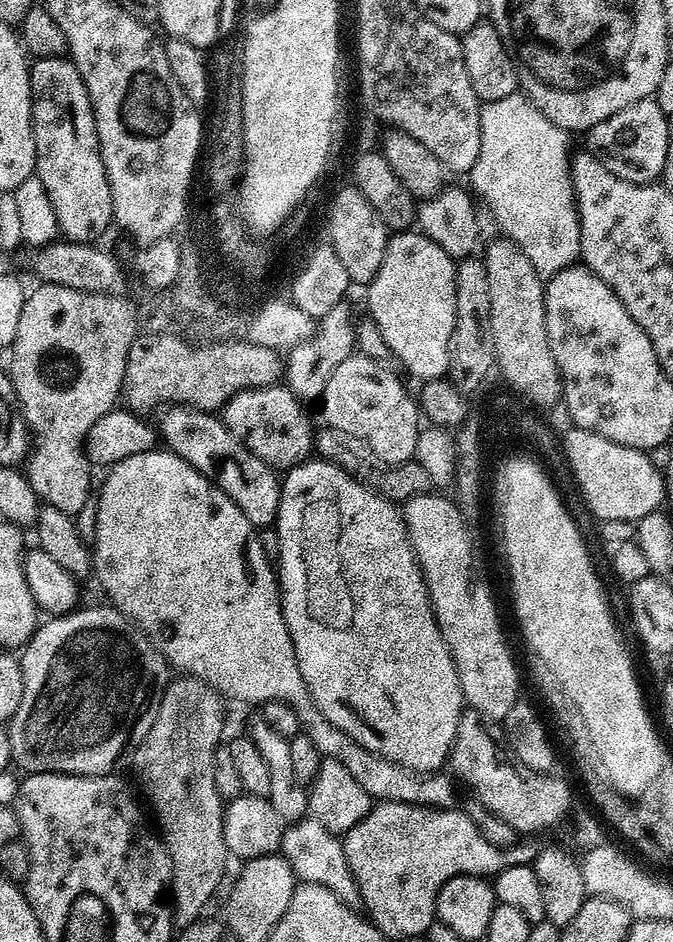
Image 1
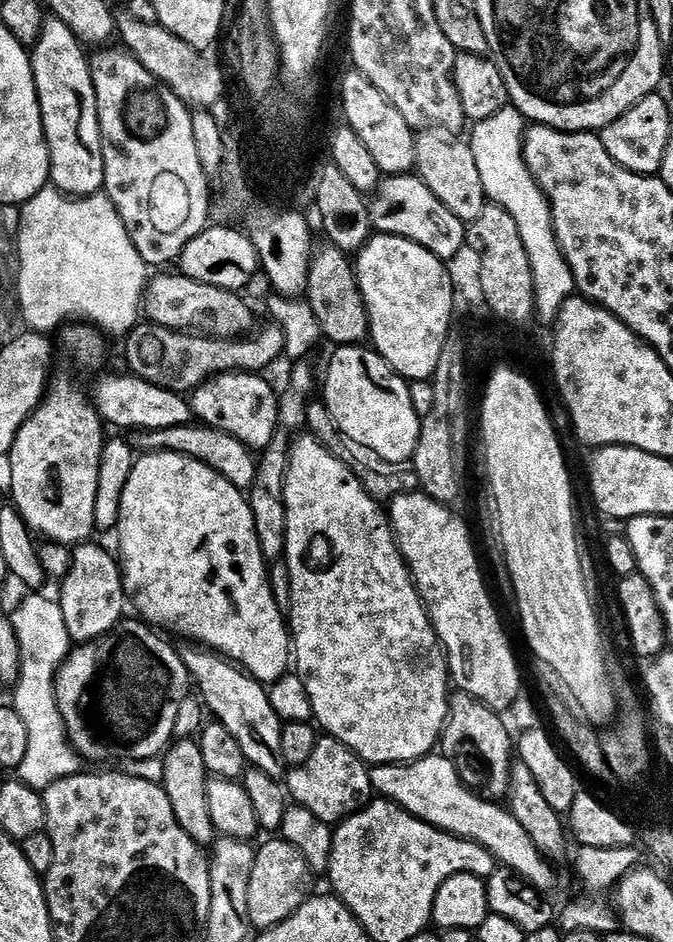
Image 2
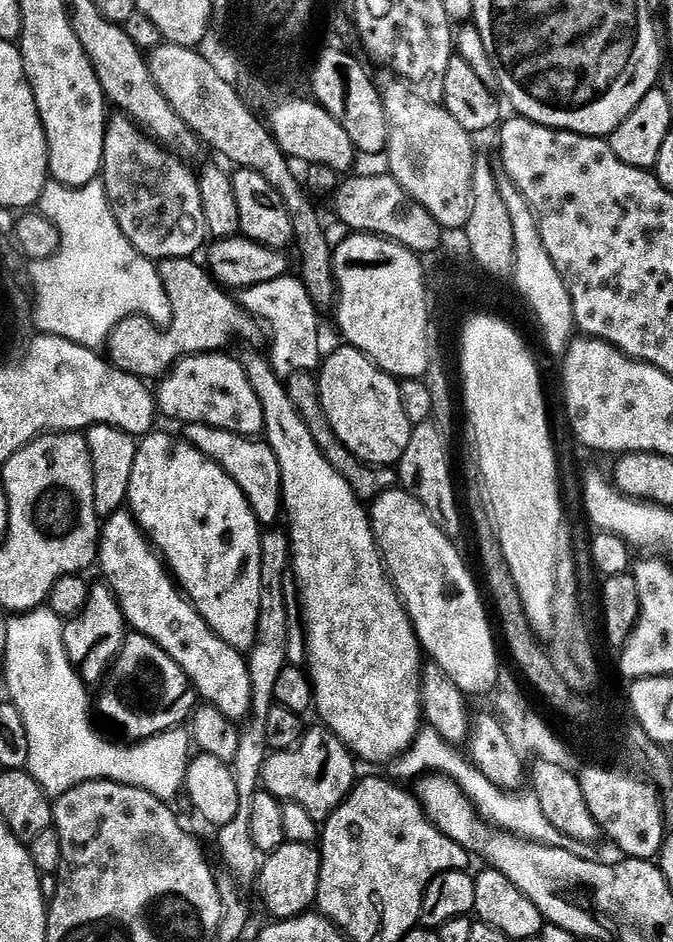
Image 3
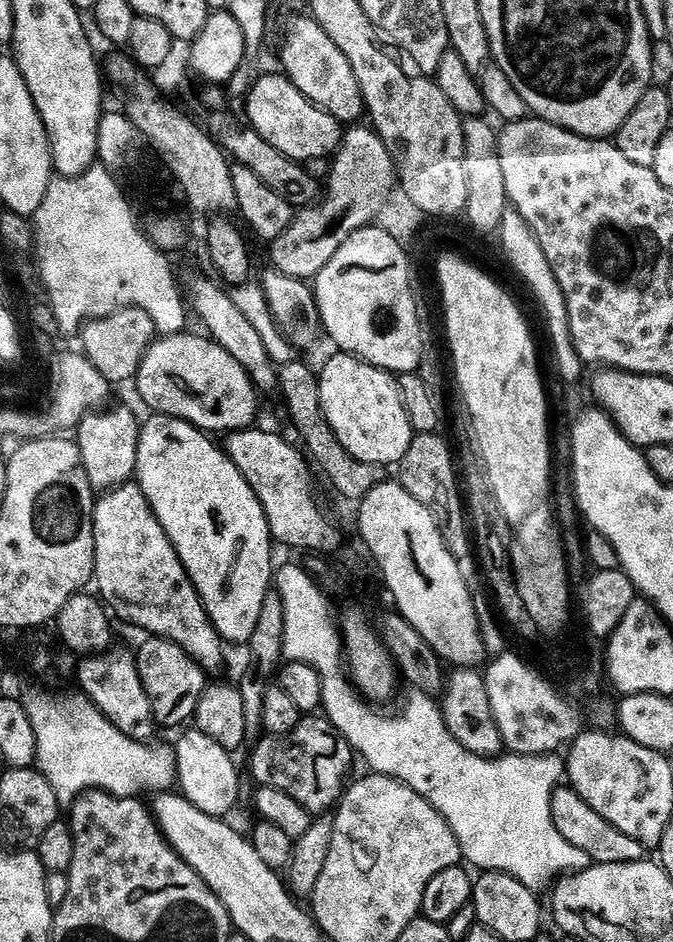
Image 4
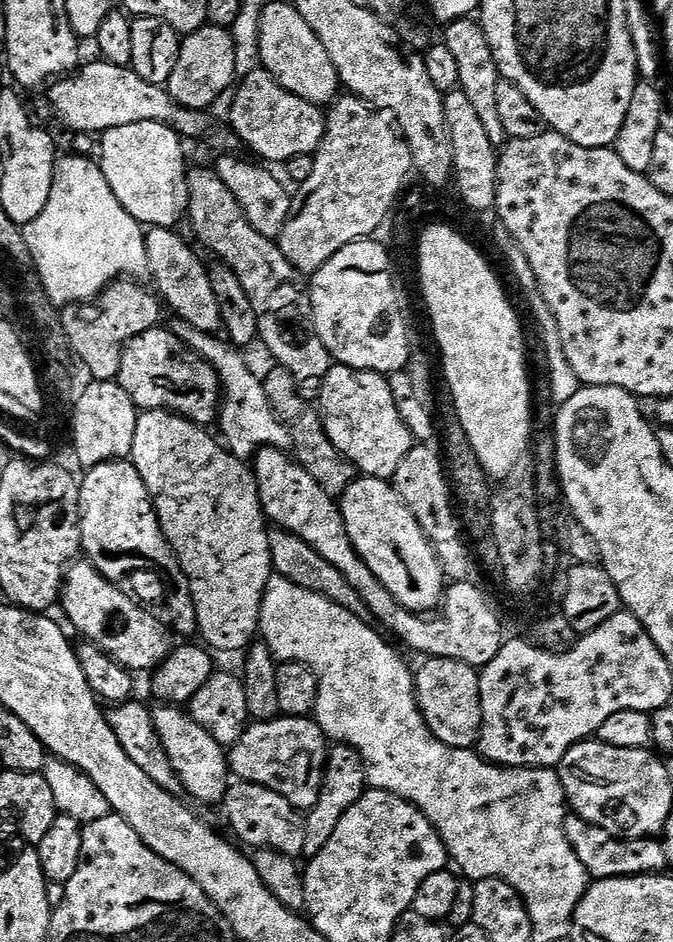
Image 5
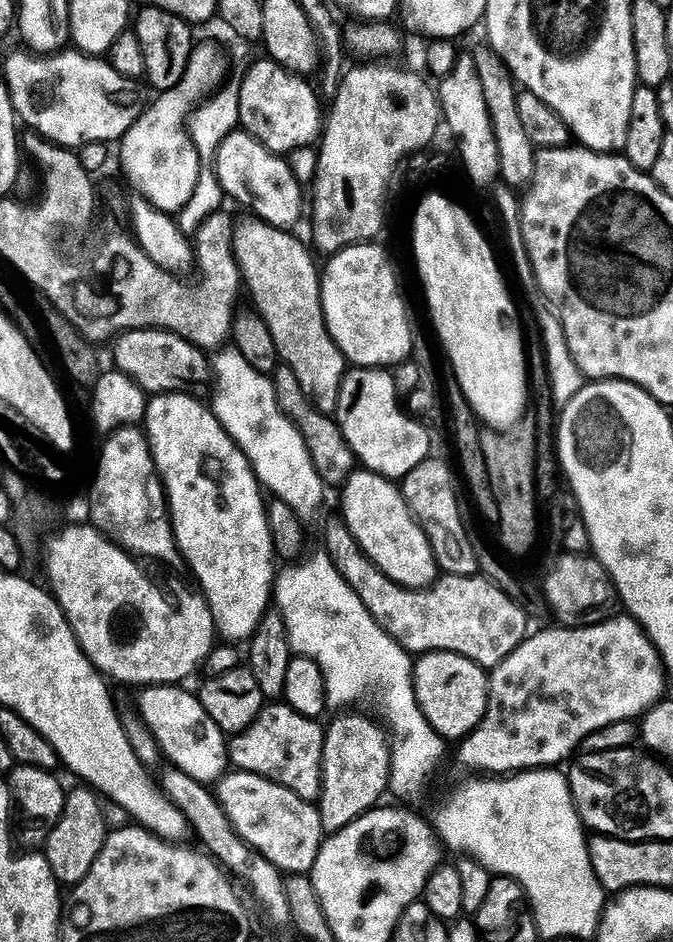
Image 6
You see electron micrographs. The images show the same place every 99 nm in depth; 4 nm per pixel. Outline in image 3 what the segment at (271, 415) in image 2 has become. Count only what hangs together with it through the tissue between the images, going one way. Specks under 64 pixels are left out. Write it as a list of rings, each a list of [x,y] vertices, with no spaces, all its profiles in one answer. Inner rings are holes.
[[[223,351],[204,352],[200,356],[188,355],[174,365],[171,372],[159,381],[160,389],[154,395],[161,413],[164,412],[172,420],[180,420],[181,425],[205,424],[222,430],[230,430],[239,436],[259,437],[264,430],[262,418],[262,402],[258,402],[258,394],[254,394],[254,386],[250,386],[250,378],[244,372],[244,365],[239,359],[224,356]]]

